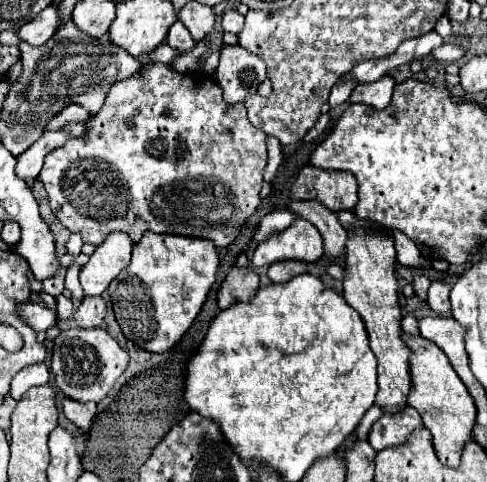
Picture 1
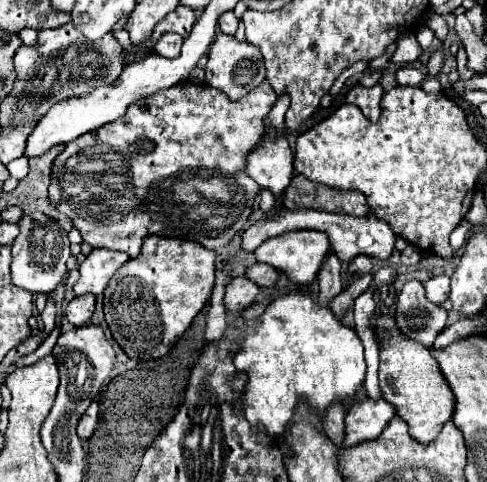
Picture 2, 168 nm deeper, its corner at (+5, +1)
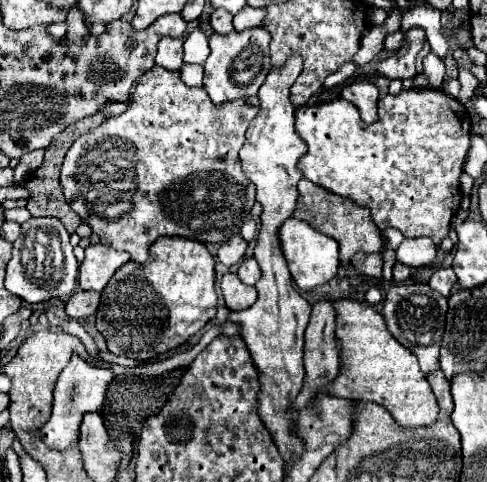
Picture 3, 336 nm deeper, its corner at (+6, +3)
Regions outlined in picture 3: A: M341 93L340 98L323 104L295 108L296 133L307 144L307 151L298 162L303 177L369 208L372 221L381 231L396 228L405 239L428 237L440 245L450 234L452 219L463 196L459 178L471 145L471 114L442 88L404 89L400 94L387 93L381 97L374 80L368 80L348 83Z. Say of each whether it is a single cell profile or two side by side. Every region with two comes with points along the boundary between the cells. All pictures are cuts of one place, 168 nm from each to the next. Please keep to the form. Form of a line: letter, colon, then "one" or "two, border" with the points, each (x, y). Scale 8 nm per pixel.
A: two, border (380, 96), (376, 104), (378, 117), (371, 123), (364, 122), (356, 108), (341, 97)

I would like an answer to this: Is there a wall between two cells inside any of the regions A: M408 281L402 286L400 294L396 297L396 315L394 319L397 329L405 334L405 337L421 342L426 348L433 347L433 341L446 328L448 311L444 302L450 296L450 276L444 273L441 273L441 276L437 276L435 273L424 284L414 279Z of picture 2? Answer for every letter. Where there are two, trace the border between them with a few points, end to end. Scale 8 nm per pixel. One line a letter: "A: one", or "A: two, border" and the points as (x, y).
A: two, border (424, 284), (425, 296), (431, 302), (444, 306)

